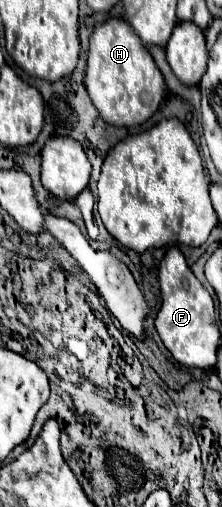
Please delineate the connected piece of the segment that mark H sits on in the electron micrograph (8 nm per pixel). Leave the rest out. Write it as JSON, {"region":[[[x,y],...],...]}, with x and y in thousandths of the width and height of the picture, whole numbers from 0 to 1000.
{"region":[[[491,36],[428,51],[401,75],[383,174],[446,229],[509,249],[644,245],[689,229],[752,181],[743,158],[671,99],[626,83],[599,55],[554,36]]]}

